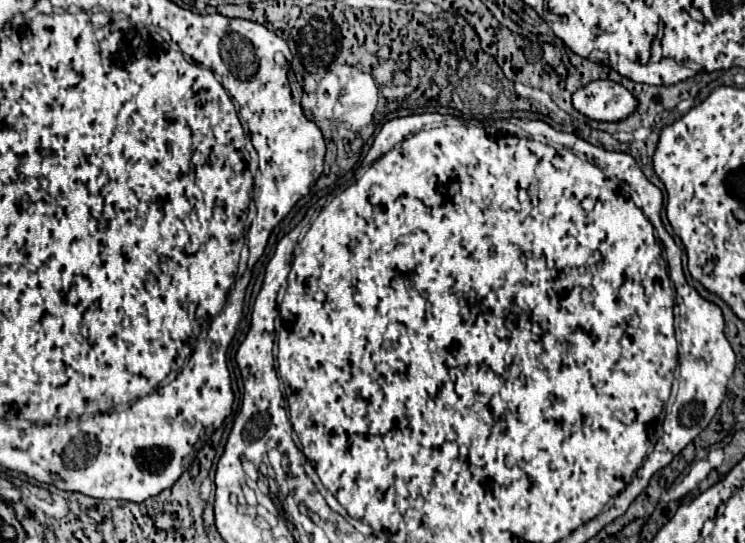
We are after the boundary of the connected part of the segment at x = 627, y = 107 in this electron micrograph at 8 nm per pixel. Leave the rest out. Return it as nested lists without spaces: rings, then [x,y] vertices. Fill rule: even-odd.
[[[596,80],[572,96],[574,108],[598,122],[618,122],[628,118],[638,106],[636,98],[620,84]]]

